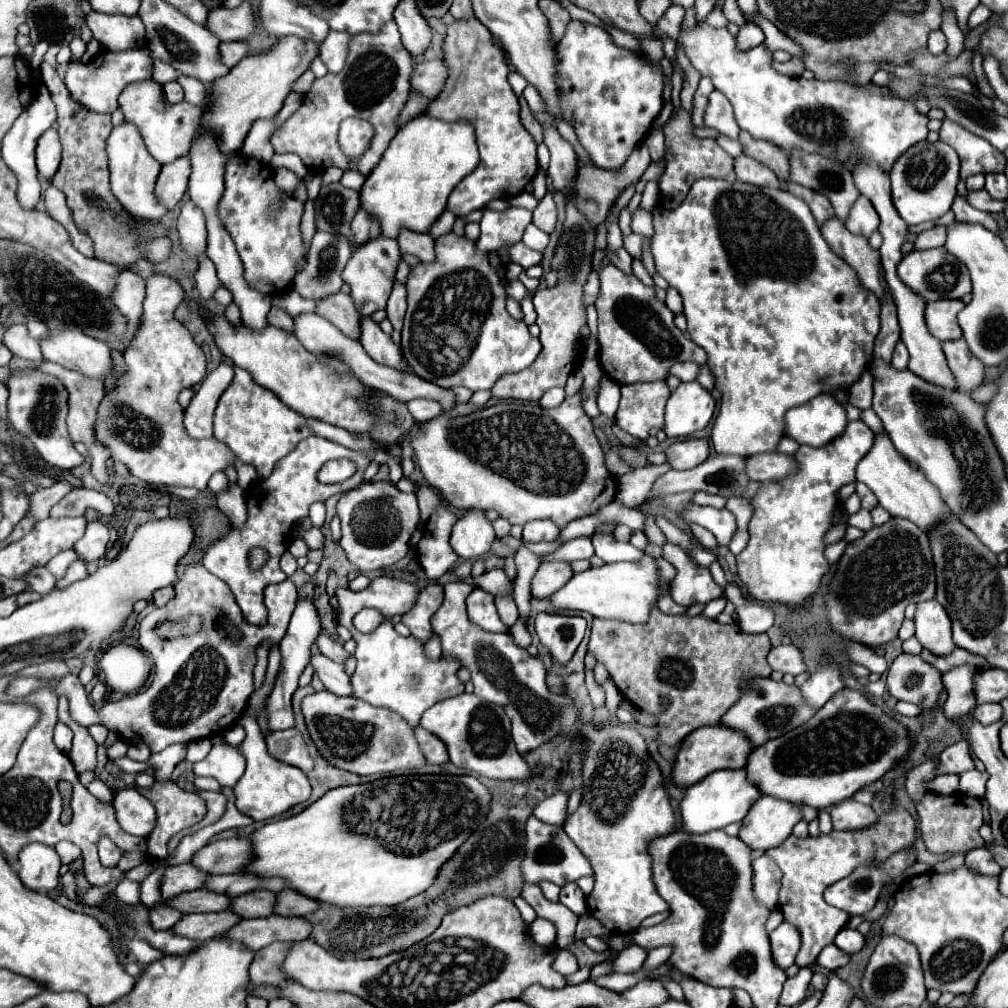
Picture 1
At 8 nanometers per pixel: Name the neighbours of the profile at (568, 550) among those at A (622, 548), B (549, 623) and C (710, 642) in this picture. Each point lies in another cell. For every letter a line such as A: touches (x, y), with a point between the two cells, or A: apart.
A: touches (592, 545)
B: apart
C: apart

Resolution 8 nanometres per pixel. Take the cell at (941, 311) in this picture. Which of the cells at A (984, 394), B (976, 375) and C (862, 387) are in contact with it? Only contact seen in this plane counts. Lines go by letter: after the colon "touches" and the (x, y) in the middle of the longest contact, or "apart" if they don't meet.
A: apart
B: touches (952, 340)
C: apart

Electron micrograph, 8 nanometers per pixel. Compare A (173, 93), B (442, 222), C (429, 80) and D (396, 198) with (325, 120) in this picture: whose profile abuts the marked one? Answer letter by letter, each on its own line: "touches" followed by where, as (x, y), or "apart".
A: apart
B: apart
C: touches (410, 79)
D: touches (383, 153)

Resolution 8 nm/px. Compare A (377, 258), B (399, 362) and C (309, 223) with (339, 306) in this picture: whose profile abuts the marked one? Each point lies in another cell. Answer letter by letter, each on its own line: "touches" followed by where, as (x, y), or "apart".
A: touches (354, 305)
B: touches (360, 328)
C: apart

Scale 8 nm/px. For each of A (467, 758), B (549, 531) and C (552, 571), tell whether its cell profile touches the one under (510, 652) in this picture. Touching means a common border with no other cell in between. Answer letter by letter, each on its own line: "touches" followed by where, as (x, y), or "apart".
A: touches (506, 715)
B: apart
C: apart

